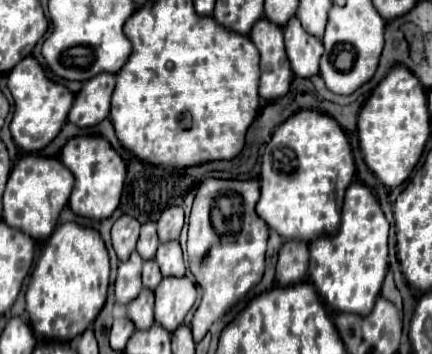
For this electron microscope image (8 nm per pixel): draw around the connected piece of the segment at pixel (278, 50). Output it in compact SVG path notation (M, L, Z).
M260 18L252 26L250 40L260 52L260 98L272 102L288 92L292 80L292 68L284 52L282 28Z

